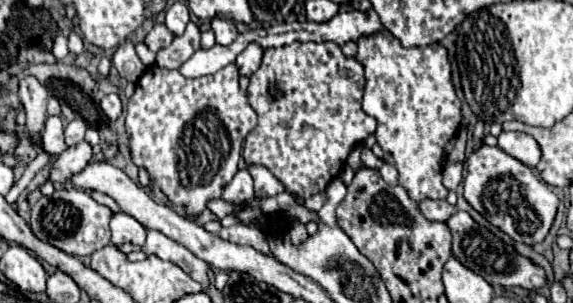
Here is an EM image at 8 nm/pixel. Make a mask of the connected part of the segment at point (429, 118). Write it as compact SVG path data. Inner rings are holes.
M384 29L384 31L376 33L376 35L362 37L362 39L358 41L358 55L356 55L356 59L362 63L364 75L366 75L366 87L364 87L364 111L366 111L368 115L376 117L376 121L378 121L378 129L376 129L374 135L376 135L378 145L380 145L382 151L384 151L384 161L390 163L390 165L394 165L394 167L398 169L398 173L400 173L400 185L410 193L410 197L412 197L414 201L424 201L424 199L446 199L448 191L446 191L446 187L442 185L442 163L440 163L440 161L442 161L442 151L444 151L444 145L454 137L454 133L458 131L460 121L462 121L462 115L460 115L460 99L456 97L454 85L452 85L450 63L448 63L446 49L444 49L442 45L438 45L438 43L428 45L428 47L424 47L424 49L420 49L420 47L402 47L400 41L398 41L390 31Z

